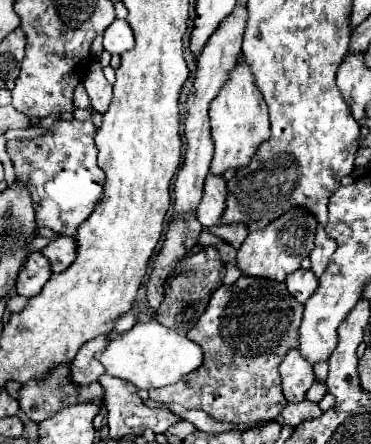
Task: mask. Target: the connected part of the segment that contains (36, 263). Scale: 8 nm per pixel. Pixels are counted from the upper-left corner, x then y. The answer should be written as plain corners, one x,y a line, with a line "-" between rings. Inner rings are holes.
32,252
26,266
18,274
18,282
16,282
18,294
28,296
28,298
36,296
42,290
42,286
48,282
50,276
52,276
52,270
50,270
50,264
44,258
44,254

